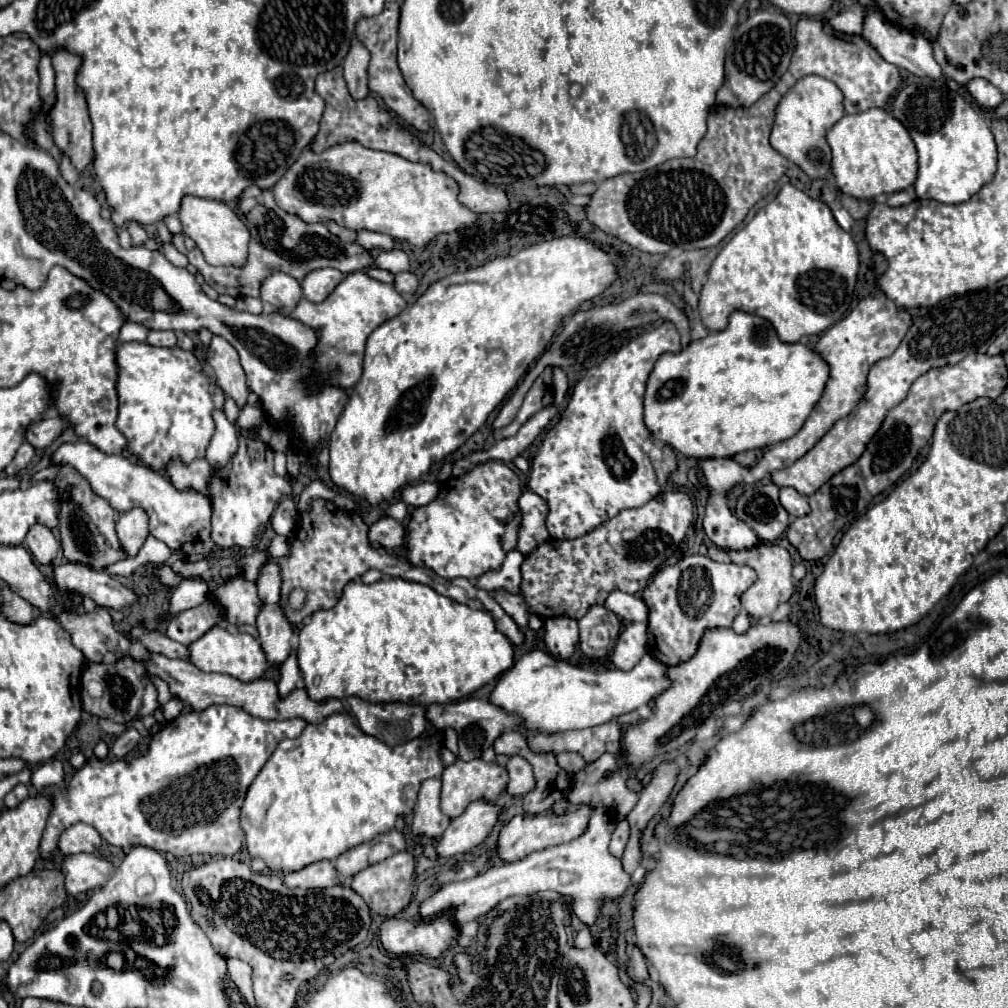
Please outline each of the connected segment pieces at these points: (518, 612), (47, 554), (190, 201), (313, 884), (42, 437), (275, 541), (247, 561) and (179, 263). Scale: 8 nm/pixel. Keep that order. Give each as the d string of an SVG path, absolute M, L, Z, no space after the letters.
M495 591L495 601L505 609L505 613L517 623L519 629L525 629L531 617L531 611L527 609L527 603L521 595L511 595L507 591Z
M37 523L29 529L29 533L25 537L25 547L31 551L31 555L35 557L37 563L49 565L57 557L57 551L61 545L51 529Z
M185 197L181 201L179 219L183 223L183 233L189 235L197 243L207 263L231 265L231 267L243 267L247 263L249 229L225 203L211 201L211 199L199 199L199 197Z
M319 861L313 863L301 871L293 871L293 873L285 873L283 883L287 887L301 887L301 889L323 889L323 887L331 887L337 885L339 881L335 879L335 867L331 861Z
M61 417L43 419L39 423L33 423L27 429L27 441L35 449L47 449L61 433L63 433L63 419Z
M275 535L269 541L269 545L267 545L267 553L271 557L283 557L283 555L287 555L287 539L281 537L281 535Z
M255 549L253 553L249 553L247 557L243 555L243 577L255 581L259 567L267 561L267 553L263 549Z
M161 245L161 251L175 267L187 267L187 257L181 255L173 245Z

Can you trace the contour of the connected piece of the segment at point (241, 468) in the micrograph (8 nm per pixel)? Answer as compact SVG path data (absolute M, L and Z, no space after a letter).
M239 437L239 449L235 457L219 471L215 471L211 489L213 505L213 531L211 539L219 547L255 547L259 535L269 525L269 519L279 505L281 497L291 495L291 485L285 477L273 471L273 451L259 439Z

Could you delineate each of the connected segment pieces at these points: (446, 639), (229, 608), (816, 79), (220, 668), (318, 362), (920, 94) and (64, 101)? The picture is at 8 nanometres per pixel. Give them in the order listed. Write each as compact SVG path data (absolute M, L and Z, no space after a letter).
M383 577L377 583L365 585L365 583L347 583L347 587L343 587L343 593L339 597L339 603L333 609L325 609L325 611L315 611L309 617L309 623L301 627L299 631L299 645L297 645L297 663L299 669L303 673L303 681L305 681L305 689L309 693L309 697L313 701L325 701L329 697L335 699L347 699L347 697L361 697L365 701L371 703L393 703L393 701L401 701L401 703L411 703L411 705L431 705L431 703L449 703L449 701L457 701L463 699L467 695L471 695L473 691L481 689L483 685L491 683L495 677L499 677L503 671L507 671L513 665L513 647L511 641L497 631L491 615L487 615L485 611L479 609L471 609L467 605L455 603L453 599L447 599L439 593L435 593L431 587L423 587L423 583L413 583L413 581L405 581L399 577Z
M231 579L215 585L213 597L225 611L225 619L231 625L255 625L255 617L261 611L261 599L257 587L245 579Z
M819 75L801 77L779 101L771 129L771 147L799 165L811 179L823 179L831 173L831 147L827 147L825 133L845 115L843 93L833 83Z
M213 627L205 635L201 635L197 641L193 641L187 649L189 649L189 661L195 667L199 667L201 671L227 673L243 683L259 679L261 673L267 669L267 659L263 659L263 651L259 647L259 641L247 633L229 633L227 629Z
M355 271L347 275L343 283L339 283L339 287L335 287L335 291L323 303L301 299L301 303L285 315L299 319L319 333L319 343L315 347L313 383L351 389L363 373L363 353L367 337L387 319L399 315L405 307L407 301L401 297L401 293L395 291L391 283L381 283L371 279L363 271Z
M917 79L911 85L903 85L891 103L891 115L899 119L909 131L917 153L919 153L919 173L915 179L915 193L919 199L935 199L941 203L963 203L967 201L991 175L995 175L995 139L989 129L989 121L977 113L967 99L953 91L943 79Z
M59 51L53 55L53 69L55 69L55 95L57 101L47 115L53 143L59 147L61 155L69 157L77 173L83 173L93 159L93 141L91 141L91 119L87 115L87 103L83 91L79 91L75 83L75 75L79 69L79 57L67 51Z

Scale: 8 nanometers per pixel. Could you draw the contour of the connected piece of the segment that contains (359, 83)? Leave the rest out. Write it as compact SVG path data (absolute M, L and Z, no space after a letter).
M353 37L351 49L343 61L345 81L347 81L347 87L353 99L363 99L369 95L367 65L369 65L369 51L357 37Z

